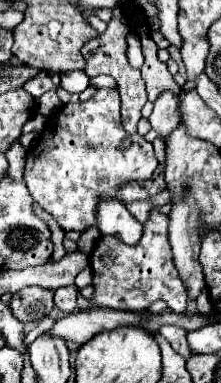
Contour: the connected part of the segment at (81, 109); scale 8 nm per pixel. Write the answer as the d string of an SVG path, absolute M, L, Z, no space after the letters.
M97 90L89 102L77 102L57 108L45 124L45 130L37 138L35 146L27 150L27 164L23 180L35 202L49 212L63 230L87 230L93 226L93 214L97 210L99 196L117 196L117 182L123 180L145 180L153 174L157 158L153 154L153 144L149 144L139 134L127 134L121 126L119 116L119 94L117 90Z

